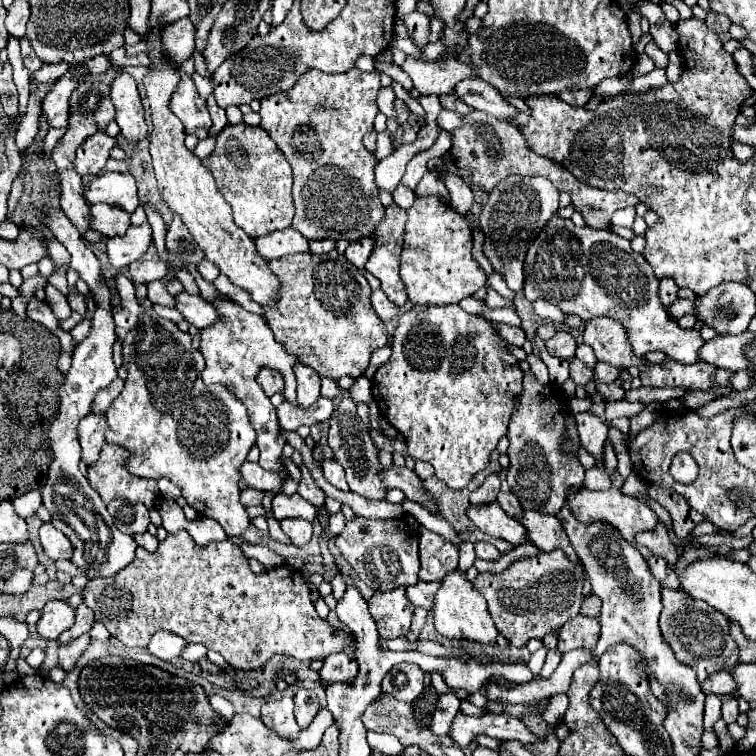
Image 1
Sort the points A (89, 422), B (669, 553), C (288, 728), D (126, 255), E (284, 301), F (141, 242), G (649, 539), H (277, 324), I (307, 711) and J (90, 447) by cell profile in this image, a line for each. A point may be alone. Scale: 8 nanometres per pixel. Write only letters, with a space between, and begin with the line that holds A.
A J
B G
C
D F
E H
I

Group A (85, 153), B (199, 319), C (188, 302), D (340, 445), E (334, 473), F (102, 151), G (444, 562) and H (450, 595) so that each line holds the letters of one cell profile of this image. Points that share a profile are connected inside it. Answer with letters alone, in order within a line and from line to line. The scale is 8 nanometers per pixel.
A F
B C
D
E
G
H

